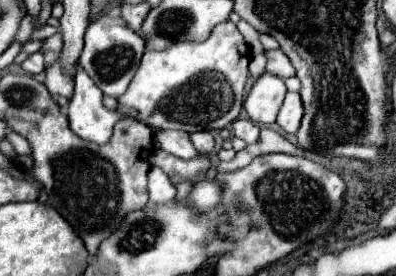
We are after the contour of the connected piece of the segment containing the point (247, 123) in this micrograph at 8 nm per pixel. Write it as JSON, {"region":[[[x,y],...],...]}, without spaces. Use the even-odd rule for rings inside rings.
{"region":[[[235,120],[231,124],[231,128],[233,128],[233,136],[243,138],[247,144],[257,142],[257,138],[259,138],[259,126],[251,120]]]}

